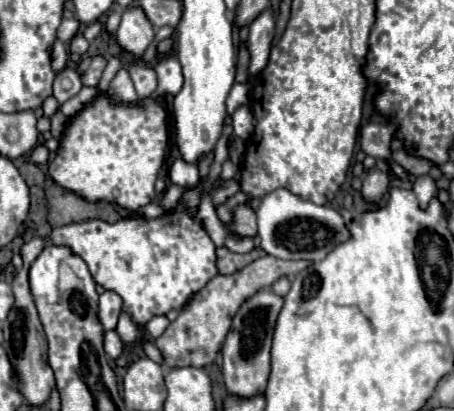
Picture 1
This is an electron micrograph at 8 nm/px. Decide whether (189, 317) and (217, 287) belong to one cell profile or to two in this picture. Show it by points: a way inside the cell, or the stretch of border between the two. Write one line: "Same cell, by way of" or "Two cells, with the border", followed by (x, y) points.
Same cell, by way of (193, 319)

